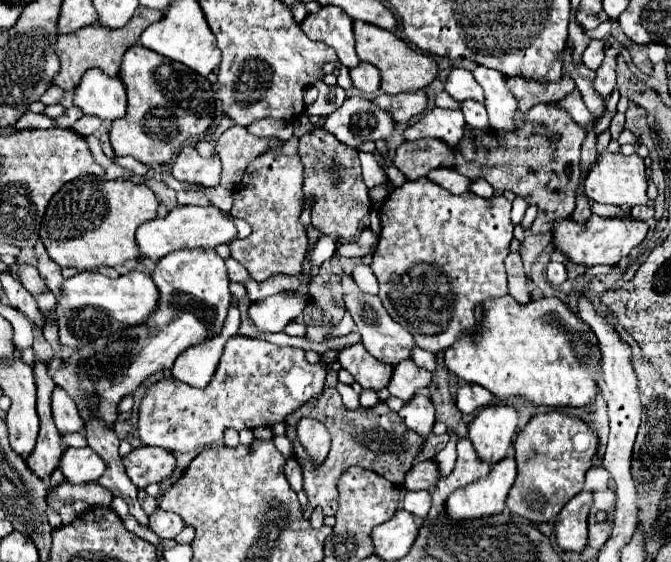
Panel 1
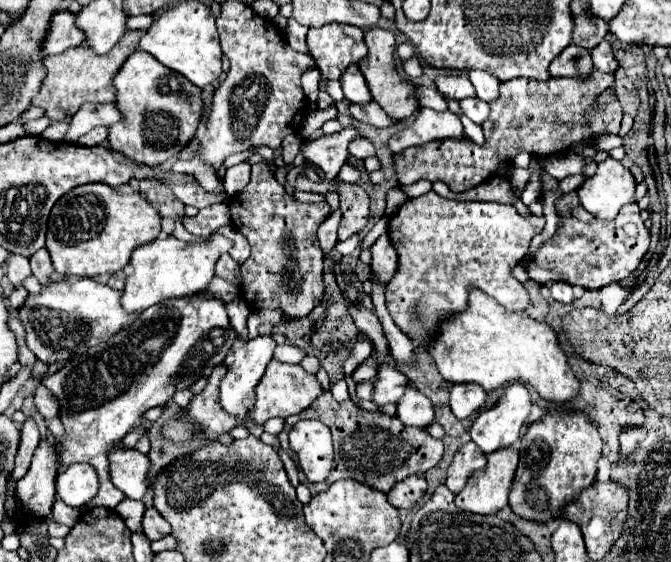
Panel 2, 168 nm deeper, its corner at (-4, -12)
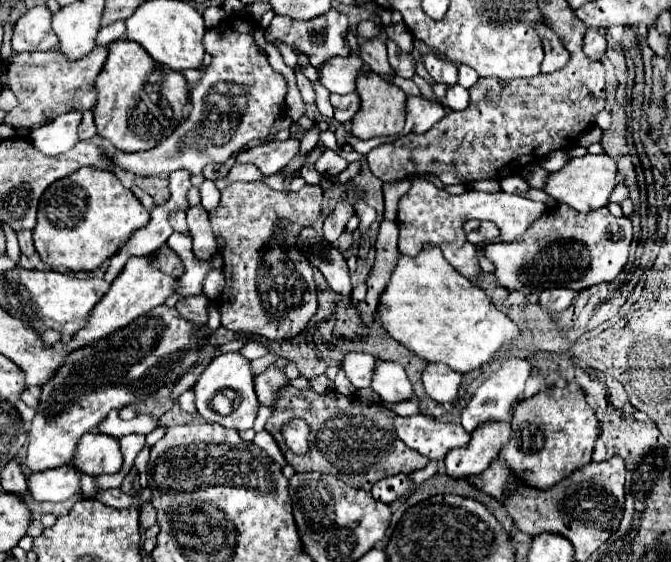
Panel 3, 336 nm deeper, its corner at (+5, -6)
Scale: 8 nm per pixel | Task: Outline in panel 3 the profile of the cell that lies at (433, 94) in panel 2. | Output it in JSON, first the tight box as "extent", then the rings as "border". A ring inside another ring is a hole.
{"extent":[392,76,420,96],"border":[[[394,76],[392,82],[394,82],[406,96],[420,96],[420,88],[414,84],[414,80],[406,80],[406,78]]]}

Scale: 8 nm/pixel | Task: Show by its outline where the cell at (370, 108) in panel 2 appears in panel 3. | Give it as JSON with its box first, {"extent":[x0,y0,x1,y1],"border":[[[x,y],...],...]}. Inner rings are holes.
{"extent":[330,92,360,124],"border":[[[356,92],[344,94],[344,96],[340,96],[340,94],[330,94],[330,102],[332,102],[332,106],[334,106],[334,118],[336,118],[338,122],[342,122],[342,124],[350,122],[352,116],[354,116],[354,114],[358,112],[358,108],[360,108],[360,98],[358,98]]]}

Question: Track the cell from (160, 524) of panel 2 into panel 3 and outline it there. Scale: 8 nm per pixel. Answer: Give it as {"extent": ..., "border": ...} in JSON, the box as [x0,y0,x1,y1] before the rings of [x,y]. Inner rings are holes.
{"extent":[140,502,156,528],"border":[[[150,502],[142,504],[140,506],[140,526],[142,528],[150,528],[154,522],[156,522],[156,510],[154,510],[154,506]]]}

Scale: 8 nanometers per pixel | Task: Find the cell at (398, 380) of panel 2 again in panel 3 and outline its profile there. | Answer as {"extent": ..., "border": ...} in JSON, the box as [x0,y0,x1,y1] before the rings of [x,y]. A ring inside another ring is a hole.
{"extent":[342,352,376,390],"border":[[[348,352],[342,358],[342,368],[356,390],[370,388],[372,366],[376,366],[376,358],[366,352]]]}

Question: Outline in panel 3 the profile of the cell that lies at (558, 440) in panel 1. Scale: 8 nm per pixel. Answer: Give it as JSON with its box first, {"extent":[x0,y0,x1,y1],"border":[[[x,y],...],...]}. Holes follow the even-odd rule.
{"extent":[500,388,598,490],"border":[[[548,388],[532,398],[522,400],[512,418],[512,436],[500,456],[512,466],[516,476],[532,482],[534,488],[546,490],[572,470],[592,460],[594,442],[598,438],[598,422],[594,410],[586,402],[580,388]]]}

